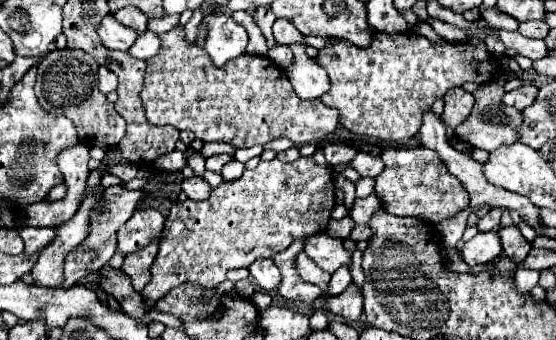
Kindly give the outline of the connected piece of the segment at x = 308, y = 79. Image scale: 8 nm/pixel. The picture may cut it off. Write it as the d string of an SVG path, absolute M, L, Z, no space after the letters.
M292 43L290 49L294 51L294 65L286 69L286 75L300 99L318 99L326 91L330 91L326 71L304 53L302 43Z

